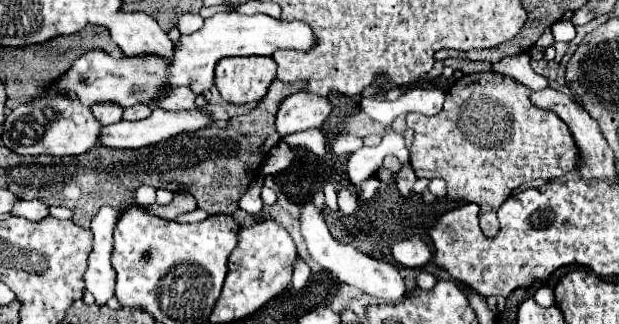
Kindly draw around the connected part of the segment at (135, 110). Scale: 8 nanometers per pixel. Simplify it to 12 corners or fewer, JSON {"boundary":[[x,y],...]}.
{"boundary":[[136,104],[124,110],[124,120],[144,120],[150,106]]}

